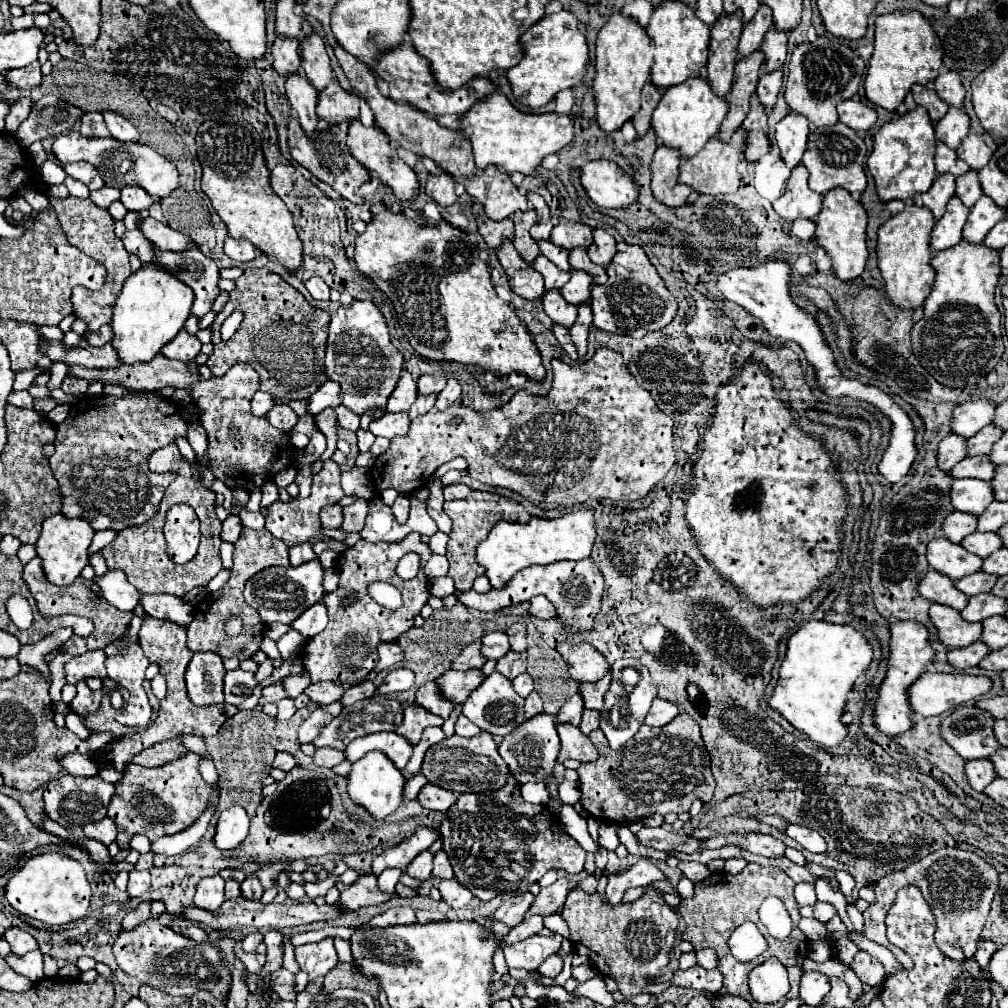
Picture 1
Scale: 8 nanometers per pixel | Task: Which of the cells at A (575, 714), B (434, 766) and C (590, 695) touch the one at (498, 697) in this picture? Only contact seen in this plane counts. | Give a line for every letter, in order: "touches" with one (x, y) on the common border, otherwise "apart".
A: apart
B: touches (489, 734)
C: apart

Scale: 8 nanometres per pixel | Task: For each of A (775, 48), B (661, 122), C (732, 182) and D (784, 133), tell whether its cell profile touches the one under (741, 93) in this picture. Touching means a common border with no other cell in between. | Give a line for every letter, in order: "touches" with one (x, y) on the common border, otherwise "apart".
A: touches (763, 59)
B: touches (725, 115)
C: touches (731, 135)
D: apart

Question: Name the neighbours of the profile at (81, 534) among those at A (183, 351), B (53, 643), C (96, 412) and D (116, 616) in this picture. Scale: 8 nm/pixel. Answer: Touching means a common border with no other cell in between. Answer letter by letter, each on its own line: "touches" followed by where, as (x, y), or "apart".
A: apart
B: apart
C: touches (79, 518)
D: touches (49, 580)

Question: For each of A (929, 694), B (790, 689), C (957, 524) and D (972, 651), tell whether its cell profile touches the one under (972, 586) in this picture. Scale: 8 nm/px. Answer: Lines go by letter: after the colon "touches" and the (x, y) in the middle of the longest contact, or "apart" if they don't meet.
A: apart
B: apart
C: apart
D: apart

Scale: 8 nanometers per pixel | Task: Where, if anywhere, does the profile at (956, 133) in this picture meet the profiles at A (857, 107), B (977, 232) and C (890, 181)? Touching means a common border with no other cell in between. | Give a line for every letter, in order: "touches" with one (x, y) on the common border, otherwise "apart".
A: apart
B: apart
C: touches (935, 132)

